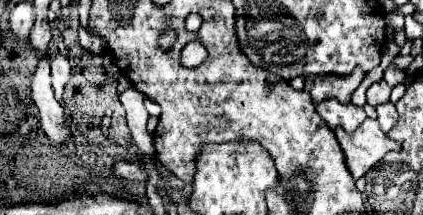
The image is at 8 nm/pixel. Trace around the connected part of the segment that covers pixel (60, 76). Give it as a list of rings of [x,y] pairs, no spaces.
[[[56,55],[55,57],[51,57],[49,62],[51,68],[51,77],[53,78],[52,86],[54,95],[56,100],[64,108],[65,115],[68,117],[68,121],[70,121],[70,113],[68,113],[68,109],[66,109],[66,106],[62,101],[62,95],[64,92],[64,85],[66,85],[66,83],[69,81],[68,78],[71,77],[71,65],[68,59],[63,55]]]

